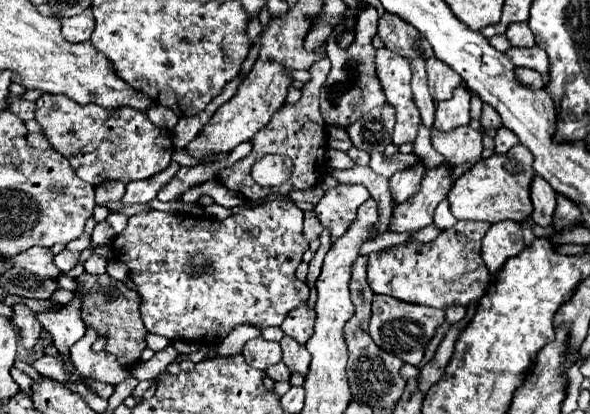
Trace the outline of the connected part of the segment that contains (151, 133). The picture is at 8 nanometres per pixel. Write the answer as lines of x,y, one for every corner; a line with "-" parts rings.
42,95
36,101
34,119
40,123
52,149
70,161
80,179
90,185
104,181
146,181
162,173
172,163
170,133
152,125
152,121
134,109
120,109
114,117
98,105
78,105
64,95

